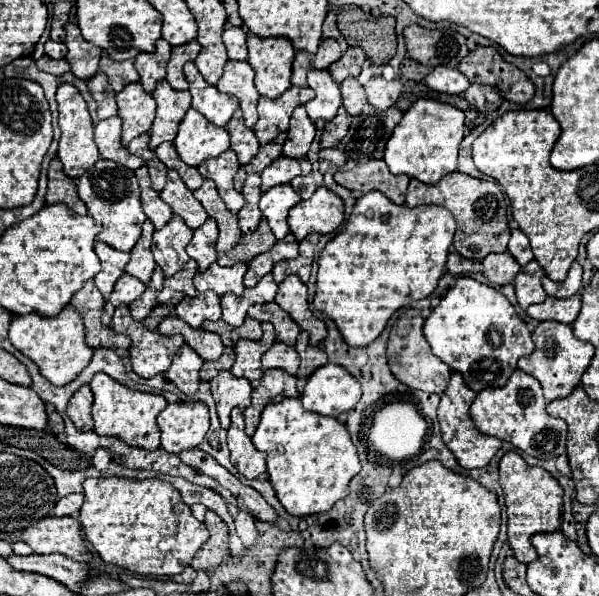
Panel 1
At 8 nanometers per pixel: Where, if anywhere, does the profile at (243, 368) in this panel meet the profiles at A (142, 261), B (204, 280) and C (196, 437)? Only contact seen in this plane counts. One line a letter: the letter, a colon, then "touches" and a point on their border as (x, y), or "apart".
A: apart
B: apart
C: apart

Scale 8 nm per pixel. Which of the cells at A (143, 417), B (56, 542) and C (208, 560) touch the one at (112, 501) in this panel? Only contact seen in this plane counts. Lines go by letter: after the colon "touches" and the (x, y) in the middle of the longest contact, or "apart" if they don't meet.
A: apart
B: touches (81, 530)
C: touches (203, 543)

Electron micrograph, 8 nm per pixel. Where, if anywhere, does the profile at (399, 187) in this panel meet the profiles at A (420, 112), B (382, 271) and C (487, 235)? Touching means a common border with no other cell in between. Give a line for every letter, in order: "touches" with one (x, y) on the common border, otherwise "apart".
A: touches (393, 173)
B: touches (385, 196)
C: touches (405, 191)

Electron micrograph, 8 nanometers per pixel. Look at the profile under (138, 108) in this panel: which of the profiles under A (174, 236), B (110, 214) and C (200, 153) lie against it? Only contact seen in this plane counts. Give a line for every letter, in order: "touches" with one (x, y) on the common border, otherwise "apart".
A: apart
B: apart
C: apart

